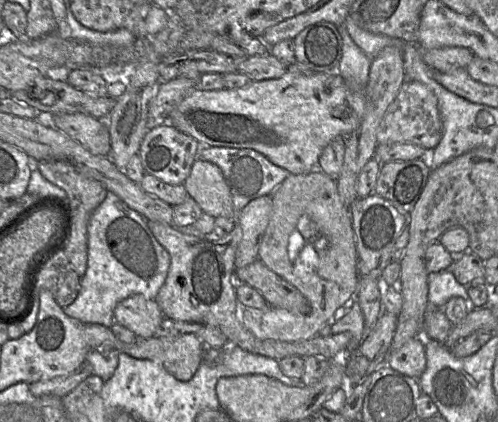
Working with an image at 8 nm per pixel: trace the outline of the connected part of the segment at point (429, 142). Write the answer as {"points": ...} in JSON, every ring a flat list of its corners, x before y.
{"points":[[404,81,376,133,378,144,410,143,432,151,442,138,442,121,435,94,417,81]]}

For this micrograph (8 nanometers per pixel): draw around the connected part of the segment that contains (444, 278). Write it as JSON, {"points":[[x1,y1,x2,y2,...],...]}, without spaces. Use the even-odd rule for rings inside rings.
{"points":[[450,269,429,274,428,300,430,307,443,308,452,297,466,300,468,311,471,312,472,300,466,286,460,284]]}

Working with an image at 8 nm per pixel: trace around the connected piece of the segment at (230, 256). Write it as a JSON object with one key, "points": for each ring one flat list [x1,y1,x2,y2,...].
{"points":[[148,221,148,227,159,244,169,253,170,266,164,284,159,289,155,301,161,309,164,317,177,321,204,323,218,328,228,339,228,343,236,345,253,354,266,356,272,359,281,360,288,356,317,356,328,360,341,359,346,353,353,351,352,335,349,332,331,334,323,337,319,334,308,340,297,342,283,342,279,340,261,340,256,338,242,323,237,319,236,314,236,283,234,280,234,260,236,250,242,238,242,231,238,224,224,237,196,237,185,234,173,225,166,225,157,221]]}

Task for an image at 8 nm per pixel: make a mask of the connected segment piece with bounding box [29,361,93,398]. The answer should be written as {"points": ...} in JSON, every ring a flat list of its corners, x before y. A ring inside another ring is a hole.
{"points":[[84,361,73,373,48,380,33,382,29,384,29,389,34,396,55,395,63,398,92,373,92,365,89,362]]}

